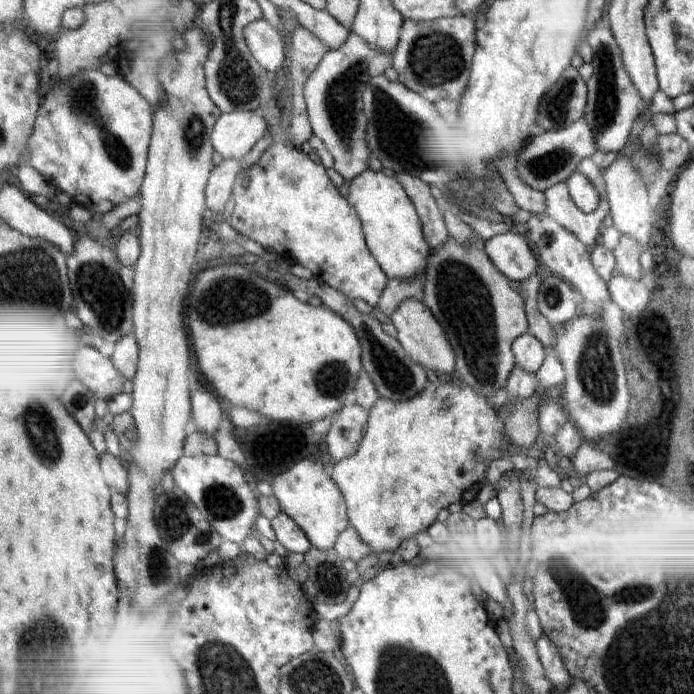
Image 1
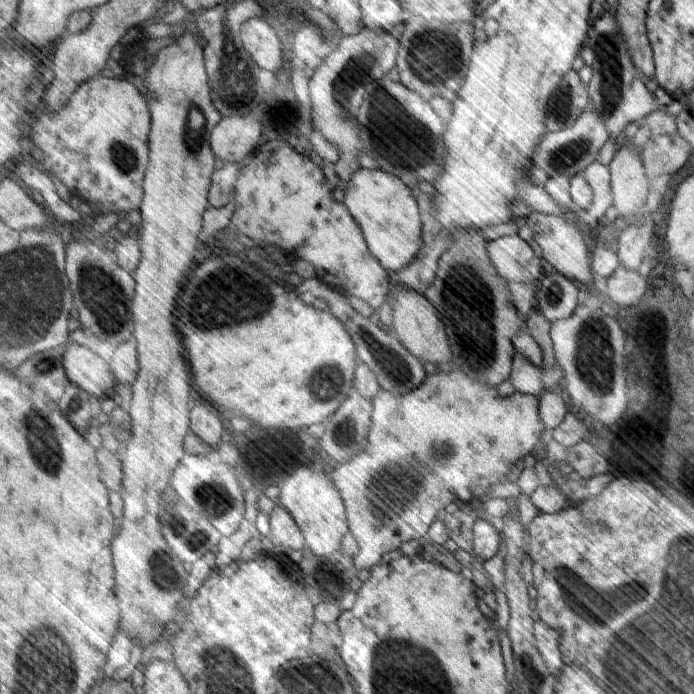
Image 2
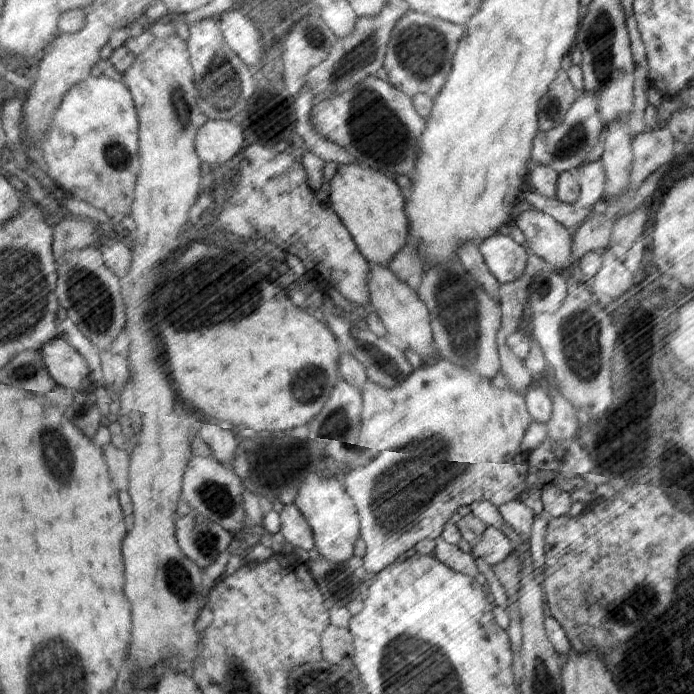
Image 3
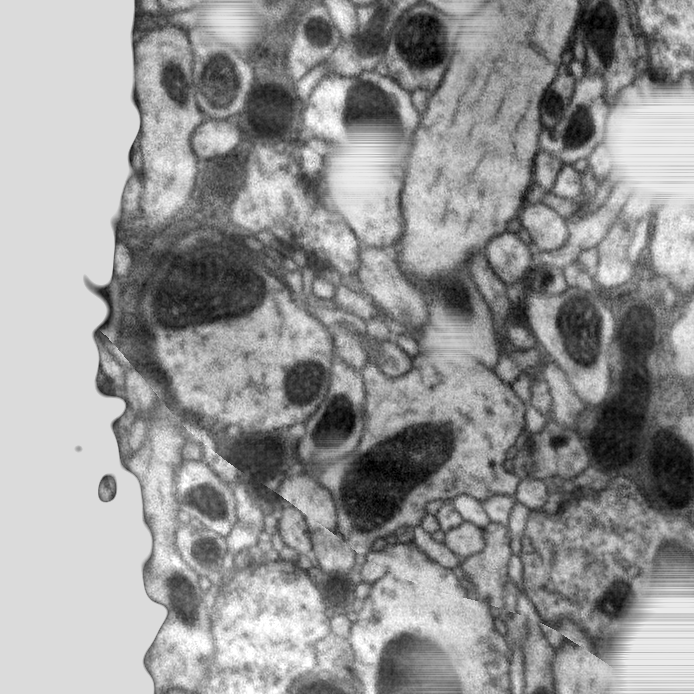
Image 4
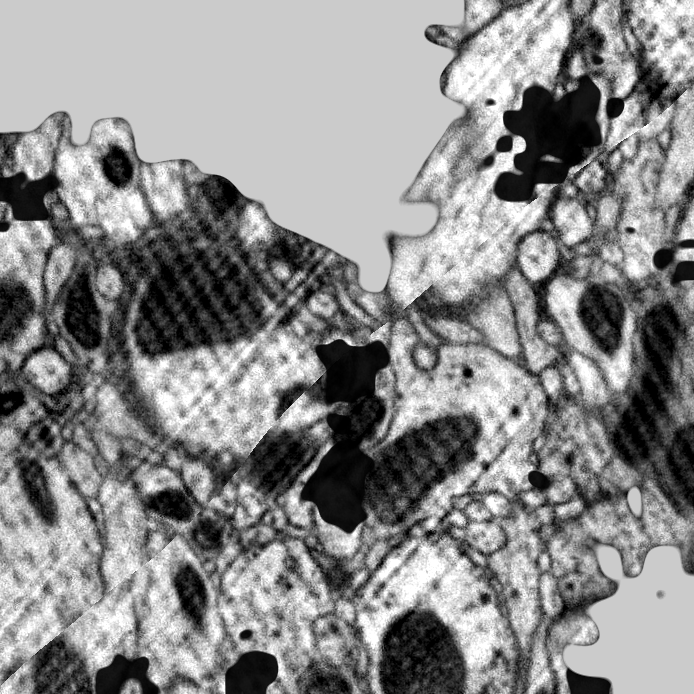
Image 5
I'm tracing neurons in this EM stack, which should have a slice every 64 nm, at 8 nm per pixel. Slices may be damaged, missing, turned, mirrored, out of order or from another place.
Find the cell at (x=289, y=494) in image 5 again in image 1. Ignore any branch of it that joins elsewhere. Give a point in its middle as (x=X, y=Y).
(x=289, y=534)

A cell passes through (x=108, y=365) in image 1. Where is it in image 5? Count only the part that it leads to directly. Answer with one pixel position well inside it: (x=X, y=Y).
(x=48, y=371)

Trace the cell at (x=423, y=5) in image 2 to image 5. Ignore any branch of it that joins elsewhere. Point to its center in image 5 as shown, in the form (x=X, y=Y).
(x=472, y=11)

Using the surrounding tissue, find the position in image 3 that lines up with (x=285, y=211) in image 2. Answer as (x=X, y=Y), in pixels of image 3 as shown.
(x=273, y=209)

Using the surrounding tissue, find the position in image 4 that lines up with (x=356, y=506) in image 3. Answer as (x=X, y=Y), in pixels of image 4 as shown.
(x=333, y=497)

